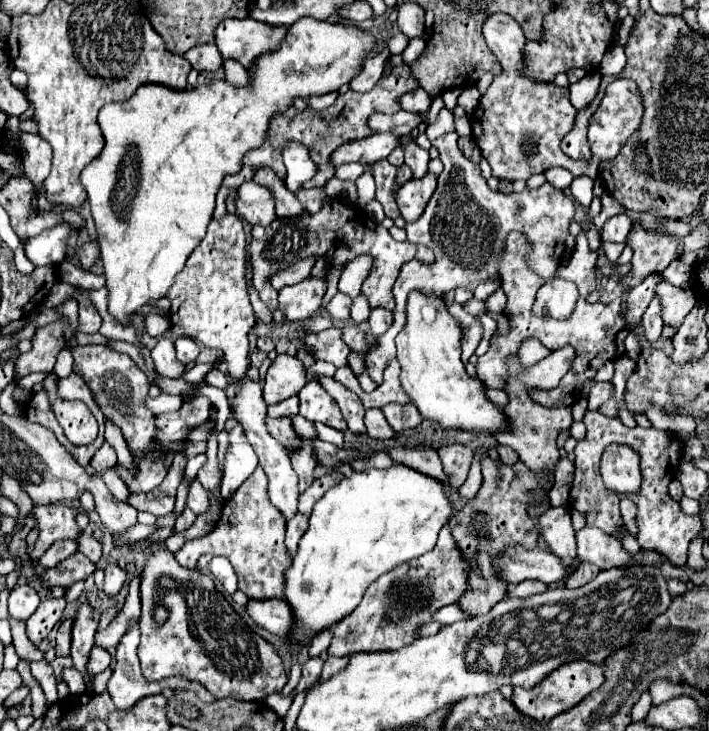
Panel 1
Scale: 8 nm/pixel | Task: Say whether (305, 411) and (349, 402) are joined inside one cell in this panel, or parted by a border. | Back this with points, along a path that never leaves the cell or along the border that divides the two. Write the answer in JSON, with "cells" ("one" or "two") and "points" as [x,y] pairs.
{"cells":"two","points":[[319,380],[325,392],[328,392],[336,400],[338,407],[340,407],[345,424],[347,424],[347,430]]}

